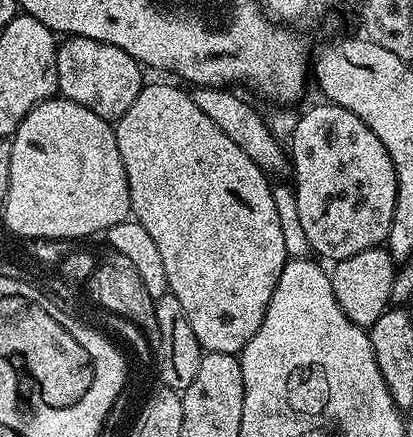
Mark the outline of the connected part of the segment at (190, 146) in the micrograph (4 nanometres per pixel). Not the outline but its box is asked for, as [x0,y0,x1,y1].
[115,83,287,355]

